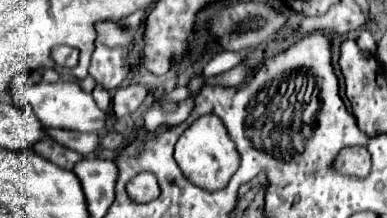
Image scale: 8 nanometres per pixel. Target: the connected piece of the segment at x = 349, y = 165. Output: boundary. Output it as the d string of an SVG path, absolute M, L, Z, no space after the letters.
M350 146L350 148L344 148L340 152L340 156L334 160L334 168L340 172L340 174L346 174L346 176L356 176L356 174L362 174L362 176L368 176L370 172L370 152L364 148L364 146Z

